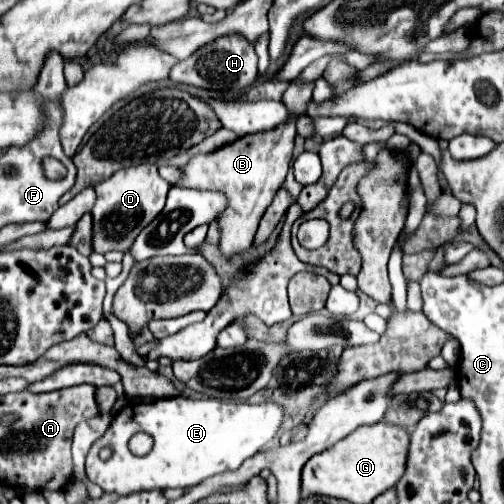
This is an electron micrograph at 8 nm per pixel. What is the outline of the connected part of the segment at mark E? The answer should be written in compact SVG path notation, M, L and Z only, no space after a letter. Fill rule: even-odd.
M172 396L172 398L160 398L154 402L128 402L114 418L112 424L108 426L108 430L104 432L102 438L98 438L88 456L86 456L86 474L90 478L90 482L98 484L104 492L116 492L120 496L130 496L136 492L144 492L144 490L164 490L164 488L188 488L188 486L196 486L202 480L220 474L220 472L228 472L228 470L236 470L240 468L240 464L250 458L252 454L260 452L268 440L274 438L274 434L278 432L278 428L282 426L282 418L284 418L284 410L276 404L238 404L238 402L226 402L226 400L218 400L218 398L204 398L204 400L196 400L190 396ZM136 432L148 432L154 438L154 448L150 454L146 456L134 456L128 450L128 440L136 434ZM106 444L112 444L114 448L114 456L110 460L100 460L98 458L98 450Z

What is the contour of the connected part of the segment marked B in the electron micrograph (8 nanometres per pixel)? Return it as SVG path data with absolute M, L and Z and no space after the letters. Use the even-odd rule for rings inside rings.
M282 124L280 128L268 132L246 134L236 142L220 146L212 152L196 154L188 160L186 166L180 166L182 178L178 186L216 190L228 198L228 206L218 216L220 252L224 256L242 254L252 246L264 210L270 206L274 194L282 188L286 180L292 162L294 138L296 138L296 128L292 128L292 124Z

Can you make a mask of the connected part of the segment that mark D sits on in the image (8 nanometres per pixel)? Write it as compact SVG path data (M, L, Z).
M140 164L118 170L108 180L96 184L94 190L98 198L92 208L92 250L106 254L110 250L126 252L132 246L136 232L148 226L162 212L170 184L158 176L154 164Z

